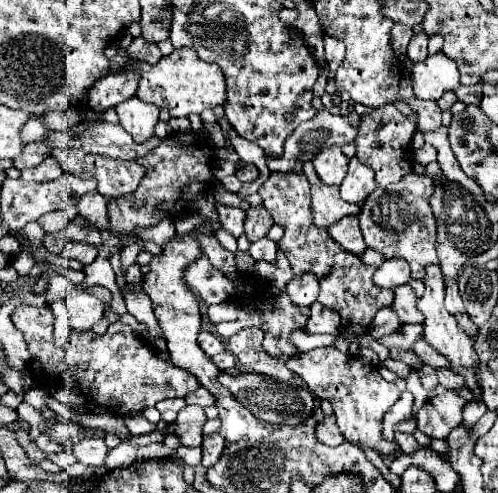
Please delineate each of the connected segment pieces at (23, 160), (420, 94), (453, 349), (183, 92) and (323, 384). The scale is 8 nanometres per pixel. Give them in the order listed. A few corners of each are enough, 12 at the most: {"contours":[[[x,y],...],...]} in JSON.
{"contours":[[[41,141],[26,144],[14,168],[37,166],[49,155]],[[444,52],[412,66],[420,100],[440,100],[460,86],[458,66]],[[426,266],[424,340],[482,400],[474,340],[444,308],[444,274]],[[176,48],[140,72],[136,96],[170,116],[226,102],[220,66]],[[316,348],[286,366],[332,404],[348,442],[384,456],[400,400],[378,366]]]}

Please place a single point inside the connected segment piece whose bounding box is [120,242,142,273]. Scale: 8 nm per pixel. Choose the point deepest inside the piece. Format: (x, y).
(128, 255)

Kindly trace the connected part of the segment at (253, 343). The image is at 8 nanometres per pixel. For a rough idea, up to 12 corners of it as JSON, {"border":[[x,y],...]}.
{"border":[[244,328],[228,340],[242,370],[266,374],[264,332]]}

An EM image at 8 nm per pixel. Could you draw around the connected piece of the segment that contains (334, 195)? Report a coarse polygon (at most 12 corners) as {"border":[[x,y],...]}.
{"border":[[312,162],[304,174],[312,186],[312,218],[326,228],[360,212],[342,200],[338,186],[320,182]]}

